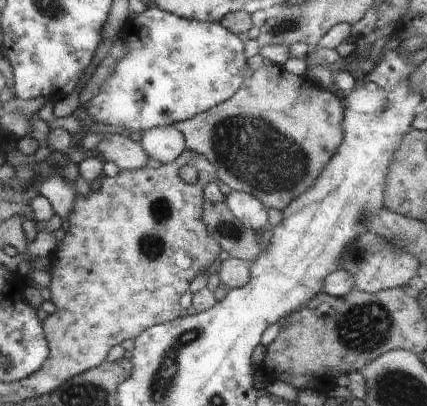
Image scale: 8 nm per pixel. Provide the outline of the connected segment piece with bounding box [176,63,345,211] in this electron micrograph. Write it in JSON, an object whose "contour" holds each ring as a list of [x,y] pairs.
{"contour":[[[269,63],[250,73],[249,77],[244,80],[244,84],[235,92],[228,102],[219,104],[214,108],[211,108],[208,112],[198,114],[194,118],[186,121],[180,121],[180,124],[176,124],[176,128],[179,128],[187,136],[188,149],[204,154],[216,165],[219,172],[219,178],[232,188],[236,192],[245,192],[246,194],[252,194],[256,196],[260,202],[267,208],[276,208],[276,210],[284,210],[288,207],[288,204],[292,203],[292,200],[298,198],[298,196],[304,195],[304,192],[308,191],[308,188],[312,188],[316,184],[316,180],[319,180],[320,174],[327,168],[327,165],[331,162],[334,152],[338,150],[342,140],[344,139],[343,119],[344,110],[342,103],[332,94],[329,90],[320,88],[313,79],[308,79],[303,75],[294,75],[284,69],[283,65],[277,65],[275,63]]]}

